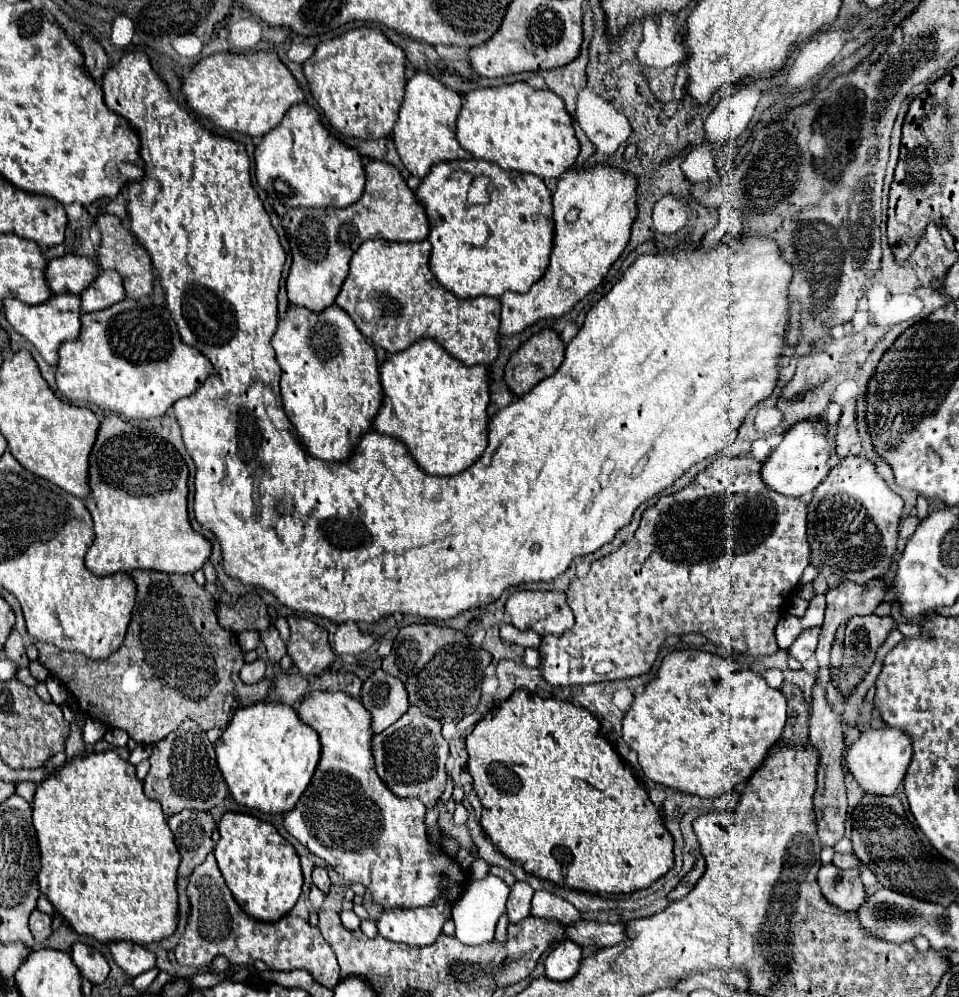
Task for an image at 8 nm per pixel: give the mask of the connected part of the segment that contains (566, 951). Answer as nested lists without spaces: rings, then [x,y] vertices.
[[[563,940],[555,944],[555,948],[549,952],[545,958],[545,968],[547,968],[547,978],[551,980],[569,980],[577,974],[579,970],[579,944],[573,940]]]

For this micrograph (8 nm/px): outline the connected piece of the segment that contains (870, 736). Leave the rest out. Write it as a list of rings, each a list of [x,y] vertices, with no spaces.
[[[883,726],[883,728],[877,728],[877,730],[873,730],[873,728],[863,730],[859,740],[849,746],[845,762],[847,762],[851,776],[863,788],[865,794],[893,796],[897,786],[903,782],[911,754],[913,754],[913,750],[911,750],[911,740],[907,738],[907,734],[899,732],[895,728]]]

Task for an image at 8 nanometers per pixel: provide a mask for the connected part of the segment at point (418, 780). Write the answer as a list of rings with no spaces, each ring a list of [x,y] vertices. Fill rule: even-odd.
[[[419,708],[409,710],[385,732],[373,736],[375,770],[385,786],[399,798],[419,798],[425,808],[437,806],[441,794],[447,788],[445,762],[449,756],[449,744],[441,734],[441,722],[425,716]]]

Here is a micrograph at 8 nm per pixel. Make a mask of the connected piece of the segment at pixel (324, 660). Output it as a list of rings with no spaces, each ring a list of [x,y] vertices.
[[[289,616],[291,638],[287,642],[289,656],[303,676],[319,676],[333,664],[333,652],[327,642],[327,630],[311,622],[309,618]]]

